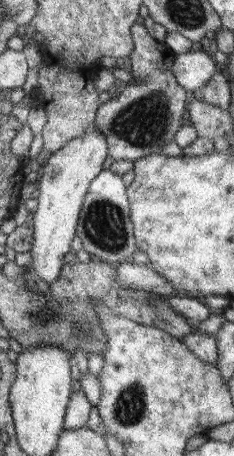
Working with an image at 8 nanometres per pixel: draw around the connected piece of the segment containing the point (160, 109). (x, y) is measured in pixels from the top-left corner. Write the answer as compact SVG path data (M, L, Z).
M141 19L131 25L130 35L133 40L133 50L128 54L131 64L130 73L132 79L123 84L123 92L115 94L115 98L107 98L107 101L98 106L92 127L97 129L107 143L107 154L116 160L137 160L149 156L149 154L161 153L161 148L174 138L177 128L181 126L179 120L185 112L185 92L173 78L172 61L174 54L159 41L149 36Z

